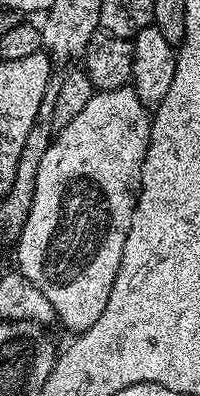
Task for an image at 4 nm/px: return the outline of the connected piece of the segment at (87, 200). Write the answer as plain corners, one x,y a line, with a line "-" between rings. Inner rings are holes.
129,85
115,90
99,90
84,104
74,119
54,134
37,169
35,195
27,222
16,235
17,269
48,296
57,321
73,332
92,328
112,296
120,256
124,256
124,240
132,228
132,212
138,203
144,156
150,143
151,111
138,99

